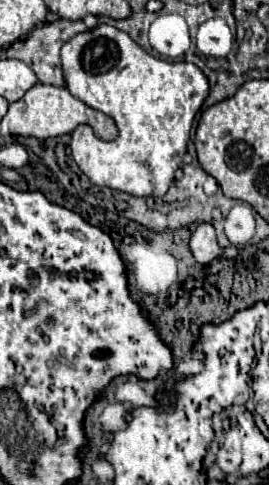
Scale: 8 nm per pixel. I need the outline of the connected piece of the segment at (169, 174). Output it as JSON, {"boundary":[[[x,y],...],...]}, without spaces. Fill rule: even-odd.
{"boundary":[[[100,24],[98,28],[68,40],[62,46],[62,70],[70,94],[82,100],[86,106],[110,114],[118,126],[118,136],[110,142],[96,138],[90,126],[78,126],[72,132],[70,148],[80,170],[90,178],[92,184],[98,186],[108,186],[132,196],[164,196],[186,154],[192,120],[208,96],[208,78],[204,72],[188,62],[166,62],[154,58],[126,32],[110,24]]]}

